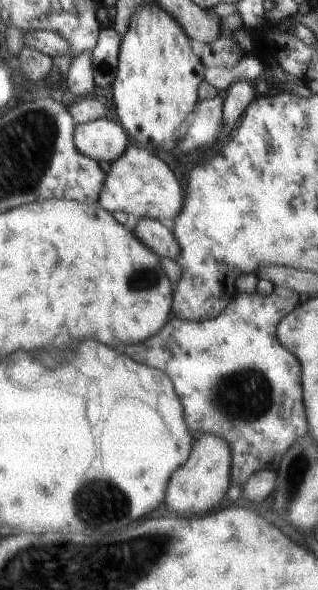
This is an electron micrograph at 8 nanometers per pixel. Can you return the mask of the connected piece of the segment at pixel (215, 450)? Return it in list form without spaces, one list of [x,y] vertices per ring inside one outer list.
[[[201,434],[196,442],[191,457],[184,466],[172,475],[168,486],[165,505],[181,518],[195,518],[213,511],[225,499],[229,487],[229,471],[232,470],[231,448],[228,441],[219,436]]]

